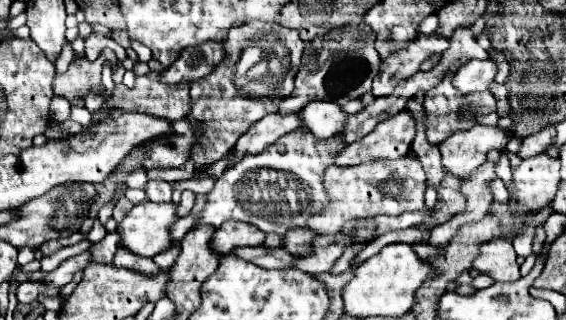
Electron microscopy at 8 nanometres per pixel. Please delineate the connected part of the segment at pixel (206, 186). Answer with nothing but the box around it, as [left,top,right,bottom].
[172,176,216,202]

